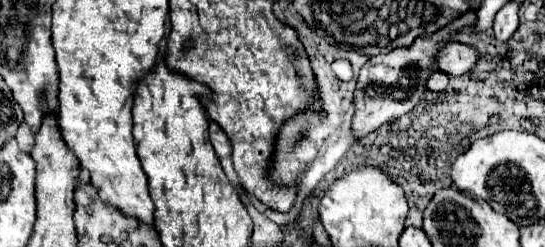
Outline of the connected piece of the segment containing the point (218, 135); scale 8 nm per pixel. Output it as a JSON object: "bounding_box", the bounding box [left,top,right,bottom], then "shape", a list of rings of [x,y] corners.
{"bounding_box":[209,122,233,158],"shape":[[[211,122],[211,126],[209,126],[209,134],[211,134],[211,144],[213,144],[217,156],[219,156],[219,158],[227,158],[227,156],[231,156],[231,150],[233,150],[233,148],[231,148],[229,138],[227,138],[225,132],[221,130],[221,126],[215,124],[215,122]]]}

